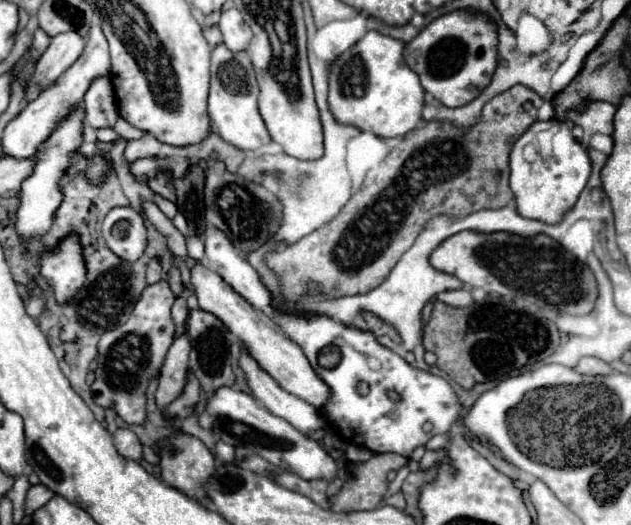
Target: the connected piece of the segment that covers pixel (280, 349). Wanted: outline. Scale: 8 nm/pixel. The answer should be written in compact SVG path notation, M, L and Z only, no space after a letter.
M197 263L191 269L191 283L195 287L199 307L203 311L209 311L215 317L219 317L225 323L225 327L237 337L237 341L243 343L243 347L259 363L259 367L279 383L279 387L283 387L287 393L297 395L299 399L311 403L317 409L321 409L323 403L327 403L327 395L329 395L327 385L315 375L315 371L311 369L307 357L303 355L303 351L297 343L293 343L287 335L283 335L279 329L275 329L271 323L267 323L239 293L235 293L231 289L231 285L227 285L219 275L215 275L215 271L207 269L203 263Z

